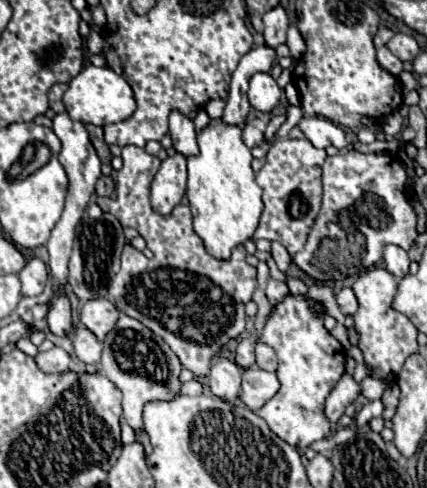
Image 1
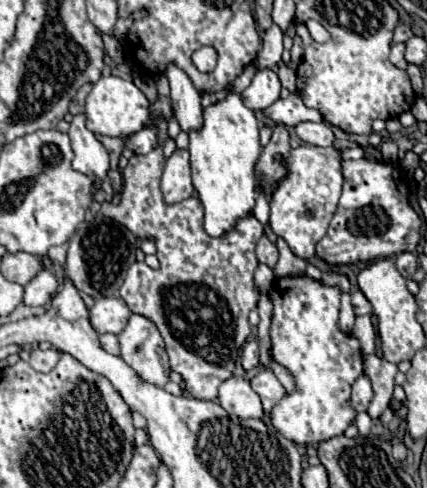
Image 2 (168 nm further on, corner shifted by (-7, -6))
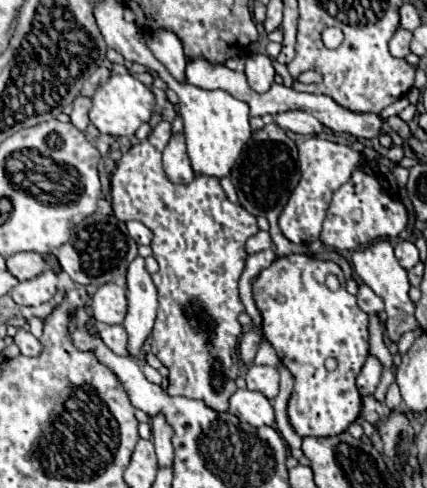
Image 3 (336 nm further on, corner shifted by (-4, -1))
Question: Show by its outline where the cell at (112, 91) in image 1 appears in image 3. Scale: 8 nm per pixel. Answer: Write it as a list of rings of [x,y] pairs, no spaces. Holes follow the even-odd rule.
[[[112,75],[104,85],[100,85],[92,97],[92,109],[90,109],[90,121],[96,125],[100,133],[108,133],[114,137],[130,137],[138,131],[138,127],[146,121],[150,121],[154,111],[154,95],[152,91],[134,79],[132,75]]]

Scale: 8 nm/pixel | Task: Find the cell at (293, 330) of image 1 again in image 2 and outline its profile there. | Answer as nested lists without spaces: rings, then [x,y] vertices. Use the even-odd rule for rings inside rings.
[[[283,276],[275,278],[269,290],[273,302],[271,316],[271,342],[273,360],[285,366],[295,378],[295,392],[287,394],[273,410],[271,422],[287,440],[295,444],[321,444],[333,436],[341,436],[349,424],[353,424],[357,412],[351,408],[351,386],[363,374],[363,352],[359,340],[353,334],[345,334],[339,328],[339,286],[323,284],[309,276]]]

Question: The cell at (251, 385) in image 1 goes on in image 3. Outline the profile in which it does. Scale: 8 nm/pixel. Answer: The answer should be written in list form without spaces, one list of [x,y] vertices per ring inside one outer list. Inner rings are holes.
[[[250,365],[246,373],[248,389],[260,391],[266,399],[274,399],[278,395],[278,371],[266,365]]]

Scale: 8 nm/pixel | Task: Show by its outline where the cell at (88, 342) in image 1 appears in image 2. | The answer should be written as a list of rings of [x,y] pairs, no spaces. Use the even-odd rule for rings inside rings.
[[[101,334],[101,346],[109,352],[109,354],[119,354],[119,338],[115,334]]]

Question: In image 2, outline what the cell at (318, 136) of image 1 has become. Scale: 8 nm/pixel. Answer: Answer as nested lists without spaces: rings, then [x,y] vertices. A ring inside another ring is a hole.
[[[317,122],[297,124],[297,126],[295,126],[295,134],[297,134],[303,142],[313,144],[313,146],[331,146],[333,140],[335,140],[331,128],[329,128],[325,122],[321,122],[321,124],[317,124]]]

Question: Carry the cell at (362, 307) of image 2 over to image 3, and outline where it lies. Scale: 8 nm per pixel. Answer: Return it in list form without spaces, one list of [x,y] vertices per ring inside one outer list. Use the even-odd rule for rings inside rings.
[[[364,283],[358,287],[356,299],[358,299],[358,307],[360,307],[364,313],[380,313],[380,311],[384,309],[382,299],[380,299],[368,285],[364,285]]]

